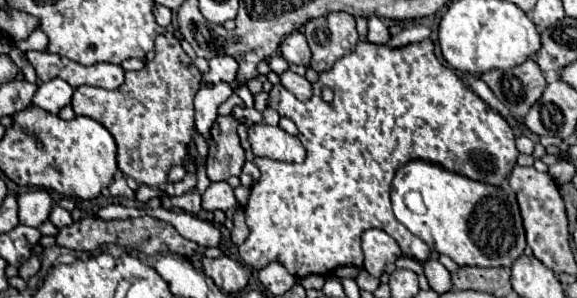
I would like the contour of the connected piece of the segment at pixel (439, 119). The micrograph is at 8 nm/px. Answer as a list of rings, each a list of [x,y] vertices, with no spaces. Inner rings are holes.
[[[430,39],[400,49],[360,41],[350,55],[338,59],[330,71],[320,73],[320,79],[314,83],[312,99],[306,103],[298,101],[278,83],[270,91],[270,107],[274,107],[280,117],[288,117],[296,123],[300,131],[298,139],[306,149],[306,161],[287,163],[265,157],[254,159],[260,169],[260,179],[250,187],[250,199],[244,207],[250,235],[238,247],[238,253],[252,269],[262,269],[268,263],[278,261],[298,279],[306,275],[328,275],[344,265],[361,268],[364,257],[360,237],[370,227],[386,231],[400,245],[404,255],[414,257],[420,263],[428,259],[430,247],[398,223],[390,207],[390,183],[404,163],[426,159],[474,181],[502,185],[518,157],[512,127],[500,113],[472,93],[450,67],[436,59]],[[322,87],[334,91],[332,103],[322,99]]]

